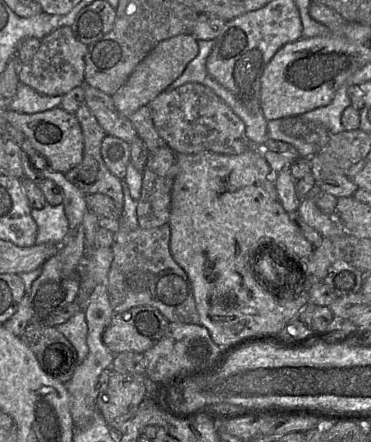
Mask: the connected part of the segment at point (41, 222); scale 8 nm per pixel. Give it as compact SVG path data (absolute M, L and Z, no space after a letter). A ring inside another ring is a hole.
M63 204L32 209L31 216L38 226L35 245L51 243L61 246L69 229Z

